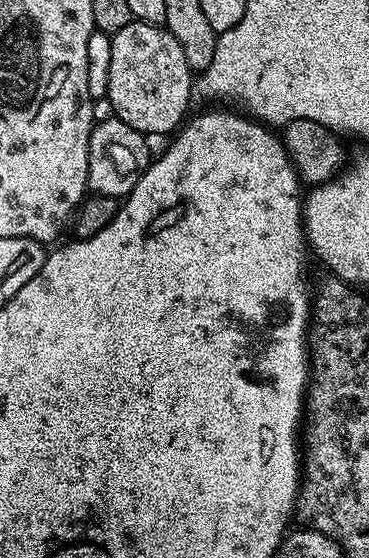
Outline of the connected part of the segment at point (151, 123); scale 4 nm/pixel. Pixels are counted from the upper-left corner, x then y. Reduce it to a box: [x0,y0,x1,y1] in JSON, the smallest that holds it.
[107,20,195,135]

